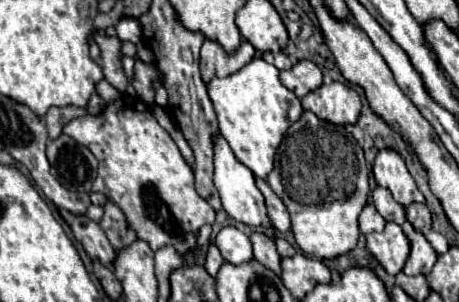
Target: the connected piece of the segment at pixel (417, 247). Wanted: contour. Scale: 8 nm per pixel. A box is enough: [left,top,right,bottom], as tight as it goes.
[403,222,437,276]

